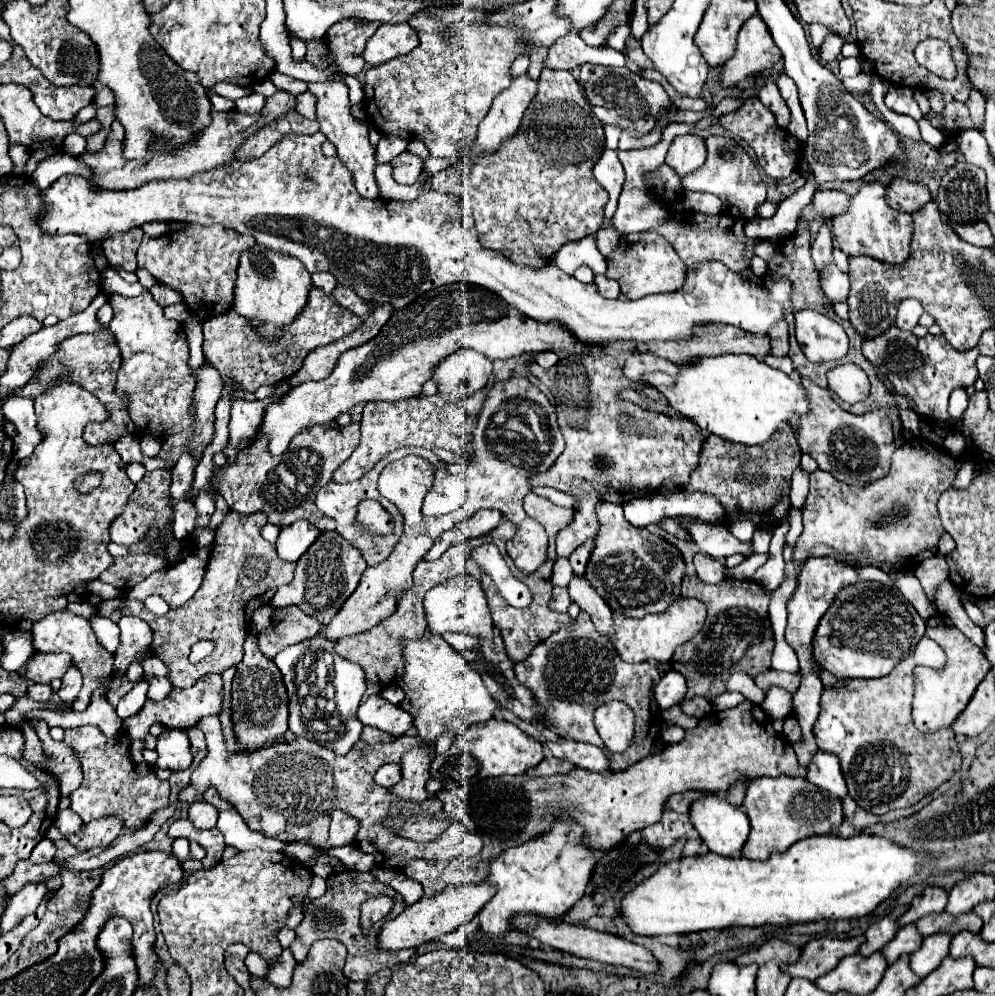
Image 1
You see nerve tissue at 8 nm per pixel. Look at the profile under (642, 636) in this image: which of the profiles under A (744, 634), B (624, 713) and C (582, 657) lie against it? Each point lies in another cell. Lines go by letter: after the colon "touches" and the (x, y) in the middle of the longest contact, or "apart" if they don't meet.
A: touches (699, 630)
B: apart
C: touches (621, 657)

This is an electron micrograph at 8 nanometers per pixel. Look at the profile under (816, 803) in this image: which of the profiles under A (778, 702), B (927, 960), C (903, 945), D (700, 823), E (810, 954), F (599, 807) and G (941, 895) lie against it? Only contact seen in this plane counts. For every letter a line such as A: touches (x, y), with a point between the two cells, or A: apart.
A: apart
B: apart
C: apart
D: touches (749, 829)
E: apart
F: touches (775, 776)
G: apart

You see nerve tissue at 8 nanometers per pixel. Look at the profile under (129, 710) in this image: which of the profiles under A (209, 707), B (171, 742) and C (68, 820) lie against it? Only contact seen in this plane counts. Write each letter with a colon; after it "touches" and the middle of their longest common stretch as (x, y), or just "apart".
A: touches (137, 712)
B: apart
C: apart

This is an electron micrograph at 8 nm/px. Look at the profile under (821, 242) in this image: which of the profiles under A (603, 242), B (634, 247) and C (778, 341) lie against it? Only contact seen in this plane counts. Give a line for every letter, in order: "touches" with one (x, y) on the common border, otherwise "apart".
A: apart
B: apart
C: apart

